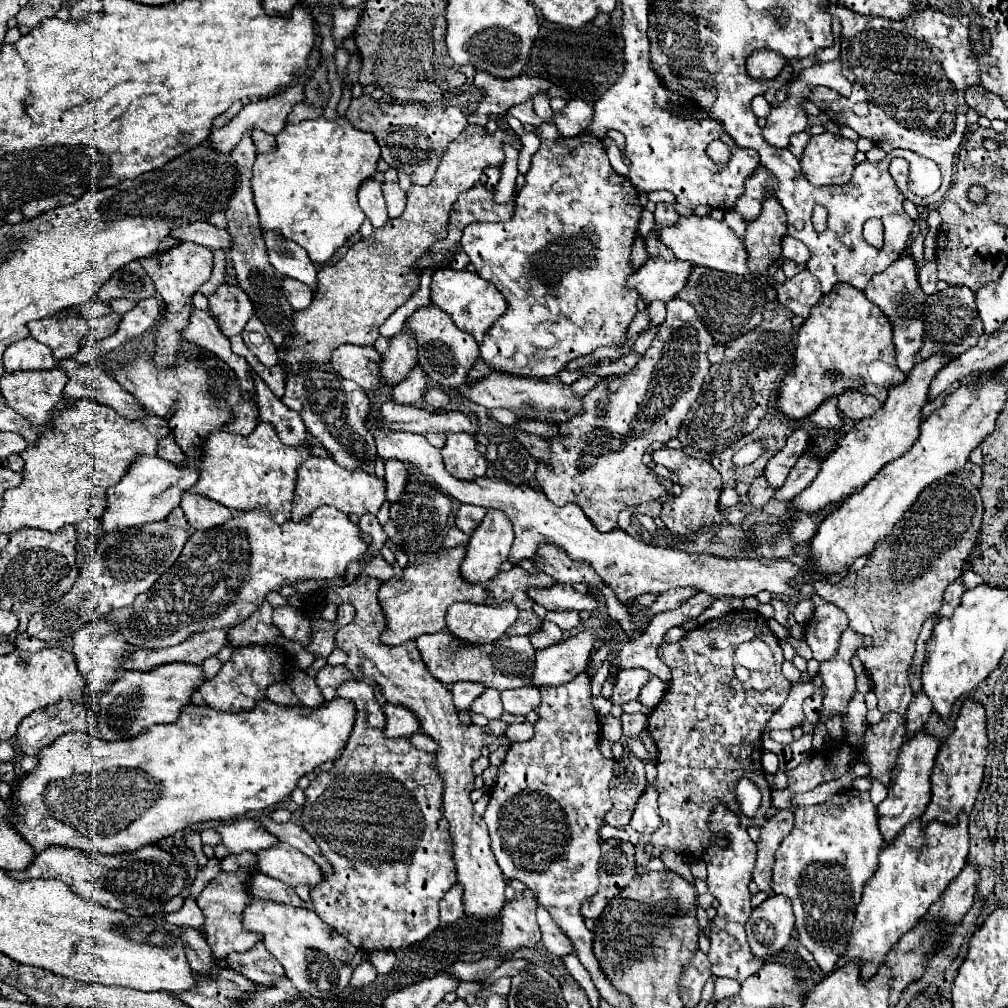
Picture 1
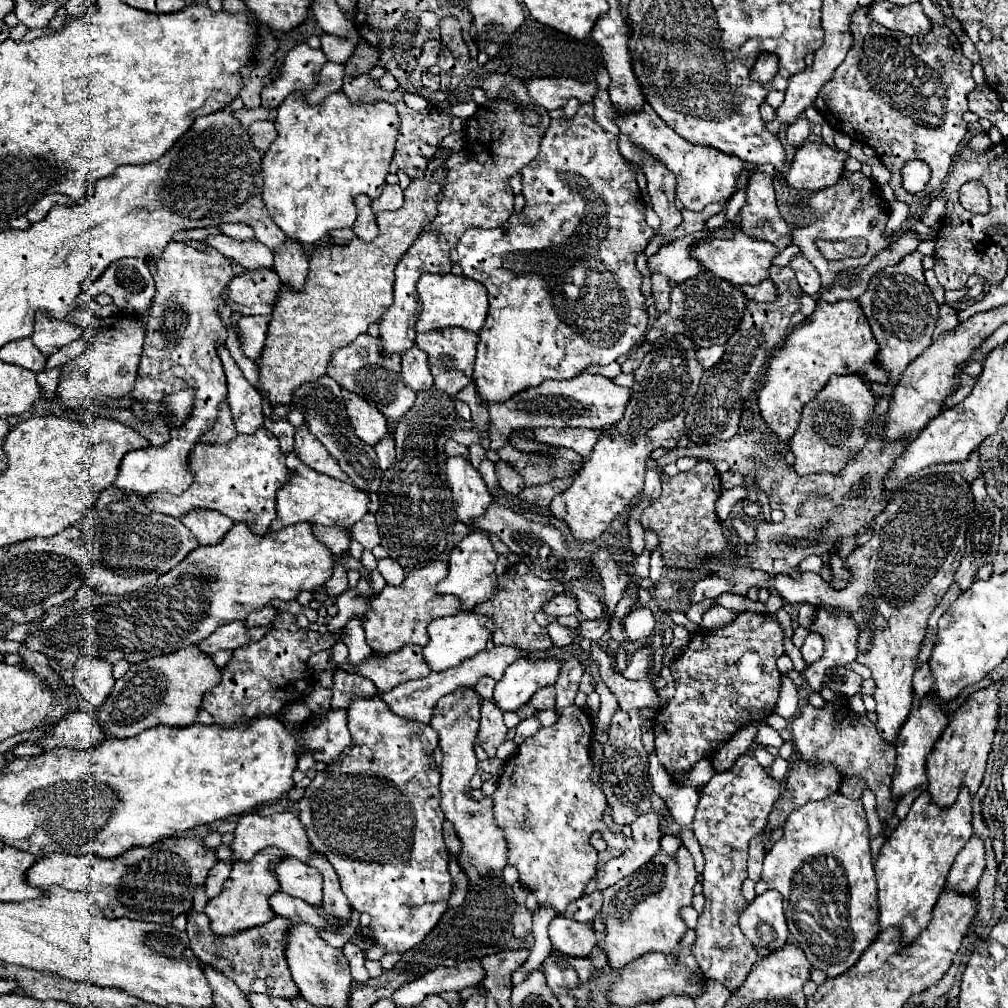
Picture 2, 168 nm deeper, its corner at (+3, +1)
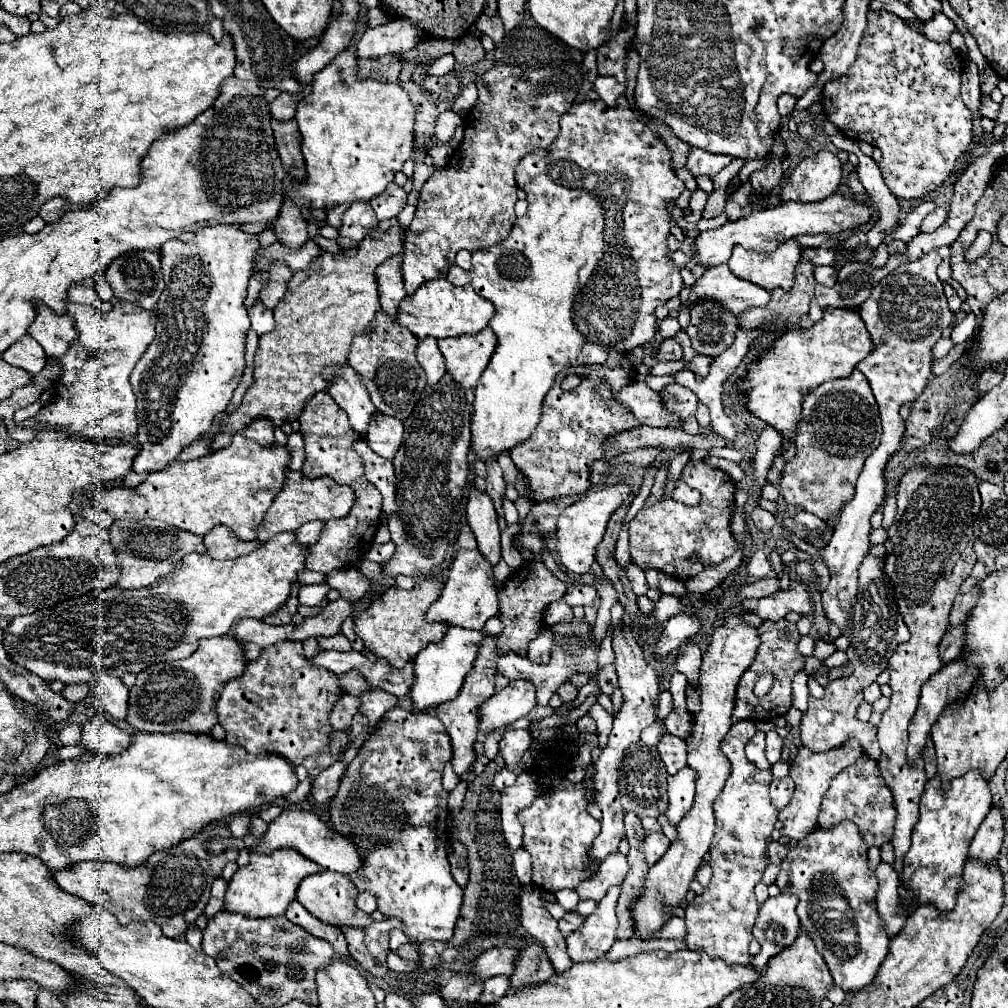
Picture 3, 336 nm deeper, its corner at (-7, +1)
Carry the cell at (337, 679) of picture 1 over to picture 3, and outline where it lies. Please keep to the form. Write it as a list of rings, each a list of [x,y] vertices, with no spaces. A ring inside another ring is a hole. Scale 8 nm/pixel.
[[[373,688],[371,692],[361,696],[361,714],[367,716],[369,720],[369,728],[375,730],[379,726],[379,720],[383,720],[383,716],[397,706],[397,698],[391,696],[389,692],[383,692],[381,688]]]

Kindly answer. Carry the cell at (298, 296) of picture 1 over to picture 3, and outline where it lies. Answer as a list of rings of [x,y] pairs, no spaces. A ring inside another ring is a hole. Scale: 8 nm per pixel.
[[[285,196],[283,200],[283,208],[279,210],[279,220],[275,220],[273,230],[279,242],[289,248],[301,248],[309,240],[307,222],[303,220],[301,208],[295,202],[291,202],[289,196]]]

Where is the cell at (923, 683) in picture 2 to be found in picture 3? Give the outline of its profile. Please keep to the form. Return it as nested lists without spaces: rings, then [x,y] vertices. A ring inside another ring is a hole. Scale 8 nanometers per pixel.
[[[959,624],[959,628],[951,628],[951,630],[945,632],[945,636],[939,644],[939,654],[943,658],[943,664],[959,658],[961,646],[963,646],[963,624]]]

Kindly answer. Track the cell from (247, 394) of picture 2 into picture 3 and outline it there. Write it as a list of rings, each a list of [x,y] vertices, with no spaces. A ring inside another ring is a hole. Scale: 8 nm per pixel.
[[[265,418],[251,422],[251,424],[243,430],[243,436],[249,438],[249,440],[255,440],[257,444],[261,444],[261,446],[265,446],[265,448],[275,444],[275,438],[273,438],[273,426],[271,426],[271,422],[265,420]]]

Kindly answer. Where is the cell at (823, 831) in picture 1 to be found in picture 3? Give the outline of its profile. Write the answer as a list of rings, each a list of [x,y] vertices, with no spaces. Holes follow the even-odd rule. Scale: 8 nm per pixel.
[[[843,822],[831,830],[813,830],[807,834],[781,862],[775,884],[781,892],[791,892],[799,898],[797,916],[825,958],[835,986],[843,992],[853,992],[871,984],[889,952],[889,936],[877,912],[877,878],[867,864],[867,846],[857,826]],[[837,896],[847,900],[851,914],[835,908]]]

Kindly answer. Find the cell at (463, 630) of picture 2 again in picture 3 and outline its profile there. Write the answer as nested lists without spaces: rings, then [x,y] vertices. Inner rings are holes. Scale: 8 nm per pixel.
[[[449,628],[443,636],[443,640],[439,644],[429,644],[427,648],[423,648],[423,652],[419,652],[413,660],[413,688],[409,692],[413,710],[423,712],[429,708],[437,708],[439,704],[453,700],[461,686],[463,680],[467,676],[467,672],[473,666],[473,660],[479,652],[481,640],[483,640],[483,632],[473,632],[473,630],[465,630],[465,628]]]

